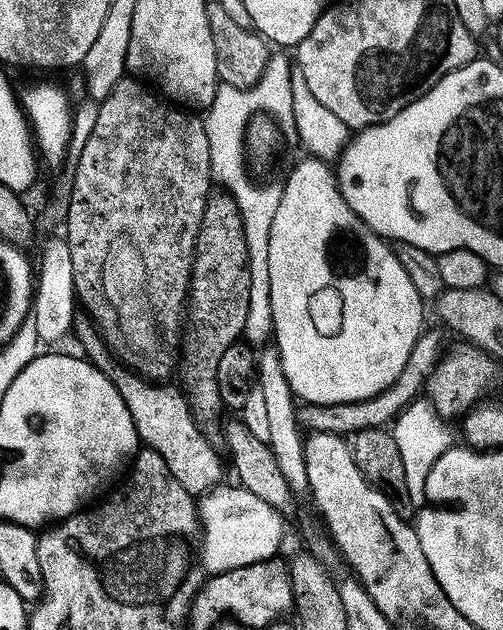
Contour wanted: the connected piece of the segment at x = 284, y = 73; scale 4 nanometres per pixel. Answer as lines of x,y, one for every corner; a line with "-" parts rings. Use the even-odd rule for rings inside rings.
275,59
267,68
261,82
253,88
237,88
219,83
212,106
205,109
204,123
208,134
208,154
210,174
215,185
230,193
240,210
244,222
244,238
248,242
248,262
250,263
250,285
248,286
248,318
245,339
251,345
262,346
273,337
272,306
269,300
268,282
268,234
272,234
272,218
276,218
276,206
280,206
282,184
253,184
246,180
246,127
256,114
269,114
275,121
290,120
292,114
292,68
284,61

